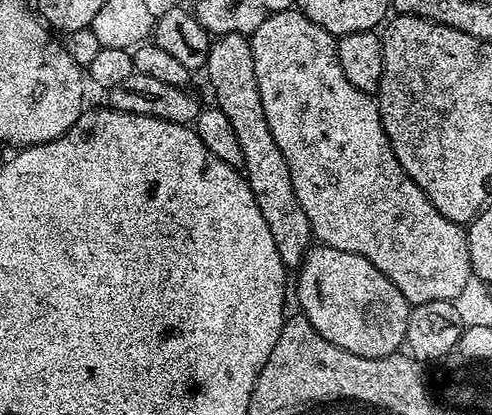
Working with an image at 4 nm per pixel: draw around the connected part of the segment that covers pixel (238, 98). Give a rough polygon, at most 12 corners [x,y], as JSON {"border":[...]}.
{"border":[[244,35],[203,71],[243,149],[243,174],[286,268],[313,230],[267,125]]}

